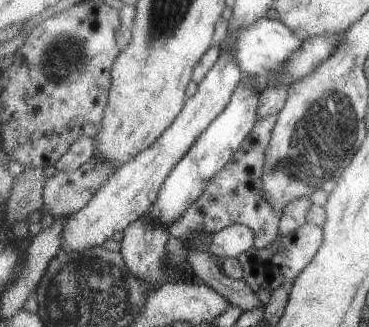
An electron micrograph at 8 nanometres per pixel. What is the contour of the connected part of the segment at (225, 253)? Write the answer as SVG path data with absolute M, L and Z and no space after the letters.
M231 224L214 234L211 252L221 259L237 258L255 245L255 231L243 224Z

